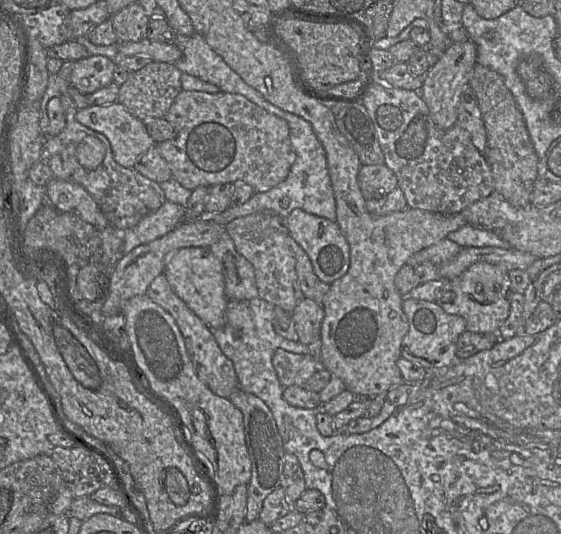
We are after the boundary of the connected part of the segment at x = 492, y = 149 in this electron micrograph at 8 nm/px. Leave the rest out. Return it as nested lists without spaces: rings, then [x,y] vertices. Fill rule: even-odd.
[[[476,63],[470,79],[486,129],[487,144],[484,156],[491,168],[494,191],[512,206],[524,208],[531,204],[531,193],[538,178],[539,156],[536,154],[523,116],[503,77]]]

